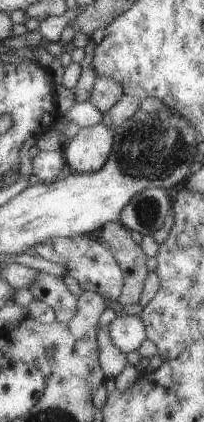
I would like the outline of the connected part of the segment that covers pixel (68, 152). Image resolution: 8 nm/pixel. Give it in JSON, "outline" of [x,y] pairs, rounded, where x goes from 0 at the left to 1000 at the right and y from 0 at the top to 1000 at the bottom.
{"outline":[[[480,289],[392,303],[348,332],[309,336],[299,360],[353,405],[451,410],[515,391],[549,336],[539,303]]]}

